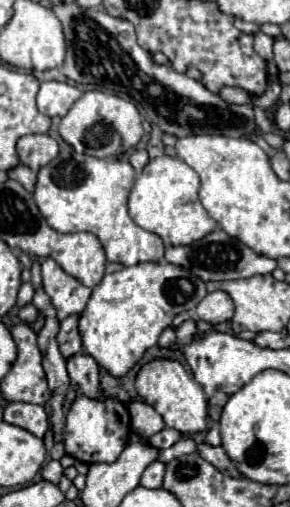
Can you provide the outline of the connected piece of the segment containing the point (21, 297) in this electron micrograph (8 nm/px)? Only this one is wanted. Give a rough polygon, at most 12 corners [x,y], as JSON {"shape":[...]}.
{"shape":[[24,282],[18,292],[18,306],[32,302],[34,288],[30,282]]}

